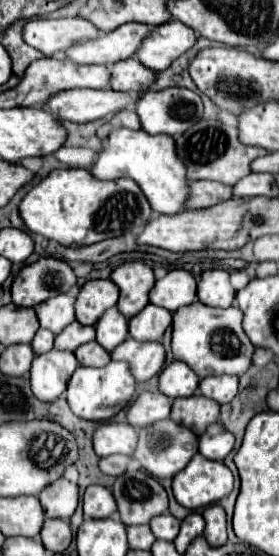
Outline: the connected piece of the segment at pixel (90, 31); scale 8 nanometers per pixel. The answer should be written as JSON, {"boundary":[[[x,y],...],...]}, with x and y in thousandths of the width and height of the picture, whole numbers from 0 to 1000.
{"boundary":[[[133,32],[90,40],[75,65],[104,83],[176,101],[247,86],[262,76],[348,68],[348,50],[297,32]]]}

